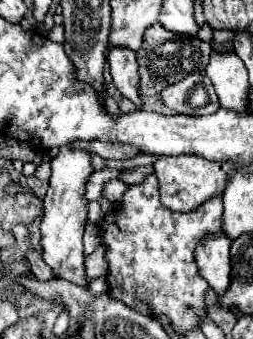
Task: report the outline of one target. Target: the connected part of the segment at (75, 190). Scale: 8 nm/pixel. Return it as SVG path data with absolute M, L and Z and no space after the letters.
M71 145L59 147L57 157L51 161L51 179L49 189L43 199L45 215L41 219L41 245L43 245L43 259L57 277L77 283L81 287L89 287L85 279L85 259L83 259L83 233L87 225L87 205L85 199L85 185L93 173L91 153L83 149L73 149Z

